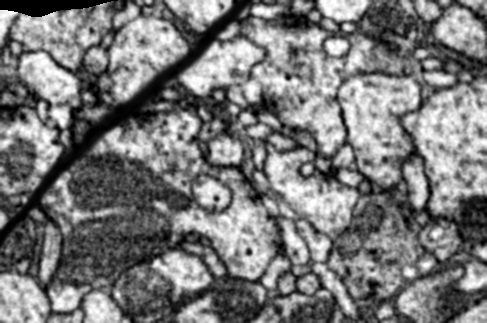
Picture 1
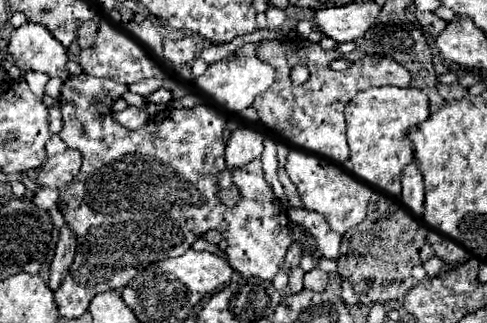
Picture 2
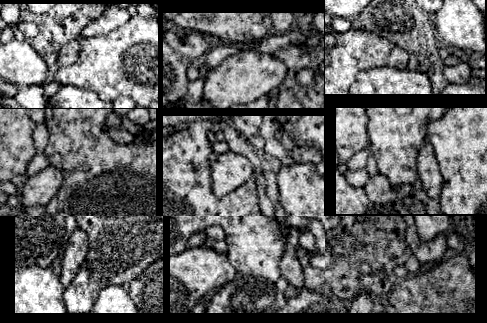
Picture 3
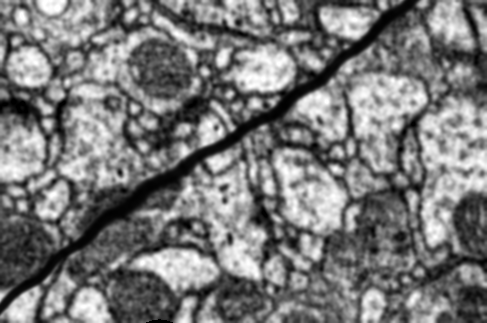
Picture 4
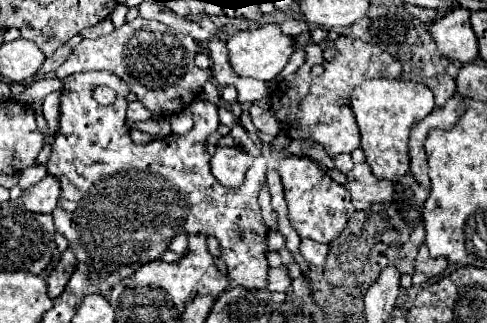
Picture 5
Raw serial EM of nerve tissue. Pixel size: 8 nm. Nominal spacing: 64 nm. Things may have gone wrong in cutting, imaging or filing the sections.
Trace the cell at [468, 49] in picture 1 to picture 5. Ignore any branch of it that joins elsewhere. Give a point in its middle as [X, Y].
[453, 35]

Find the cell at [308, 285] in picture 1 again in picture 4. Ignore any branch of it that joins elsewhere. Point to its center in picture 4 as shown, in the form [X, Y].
[298, 282]

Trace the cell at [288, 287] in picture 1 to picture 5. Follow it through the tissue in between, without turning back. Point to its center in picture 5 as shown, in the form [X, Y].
[279, 280]

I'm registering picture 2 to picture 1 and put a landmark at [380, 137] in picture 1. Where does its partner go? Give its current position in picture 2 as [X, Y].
[382, 152]

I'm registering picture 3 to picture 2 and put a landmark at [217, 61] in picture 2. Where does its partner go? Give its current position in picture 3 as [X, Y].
[225, 60]

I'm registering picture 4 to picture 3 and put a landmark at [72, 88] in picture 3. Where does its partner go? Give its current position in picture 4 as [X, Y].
[83, 93]

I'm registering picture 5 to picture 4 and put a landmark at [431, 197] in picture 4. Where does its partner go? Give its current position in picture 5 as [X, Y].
[439, 207]

